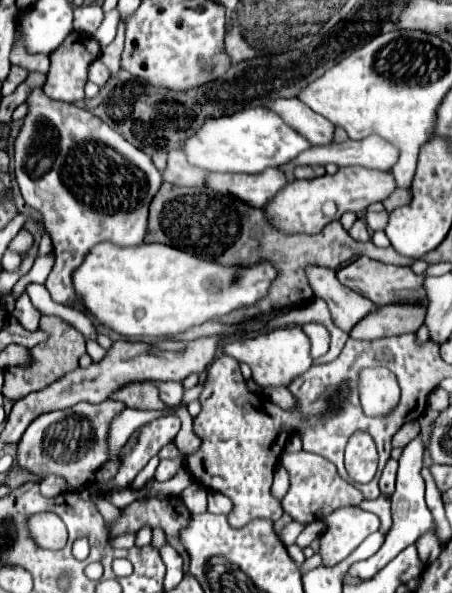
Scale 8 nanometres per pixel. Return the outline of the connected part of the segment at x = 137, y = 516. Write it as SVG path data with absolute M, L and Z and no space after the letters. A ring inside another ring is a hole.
M179 496L171 498L151 498L151 500L135 500L127 508L121 510L121 516L109 524L111 536L121 536L127 532L137 532L143 526L161 528L167 536L167 544L173 546L183 558L183 570L187 574L187 552L179 544L179 530L187 526L189 510Z

